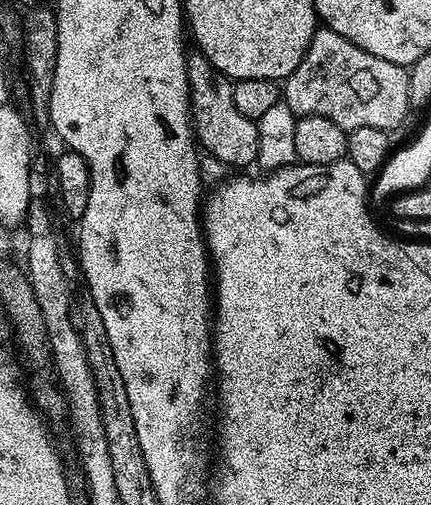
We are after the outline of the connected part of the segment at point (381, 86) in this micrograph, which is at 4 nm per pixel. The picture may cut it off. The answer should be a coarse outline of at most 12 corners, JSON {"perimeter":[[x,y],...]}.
{"perimeter":[[326,28],[282,83],[296,116],[395,132],[408,67]]}

